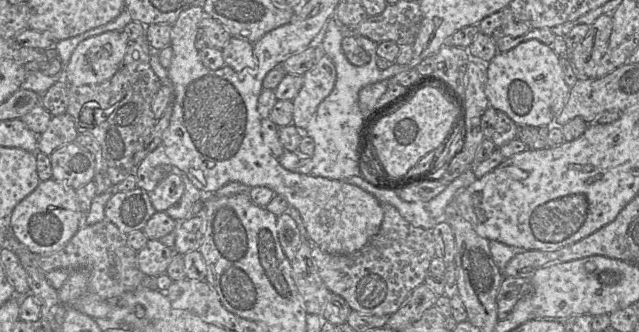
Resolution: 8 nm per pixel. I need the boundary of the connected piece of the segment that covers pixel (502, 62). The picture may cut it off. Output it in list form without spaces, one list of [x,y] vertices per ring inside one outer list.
[[[536,39],[521,42],[507,52],[498,52],[488,63],[485,94],[489,104],[504,112],[517,125],[552,126],[568,100],[570,89],[564,80],[560,56],[552,45],[545,45]]]

